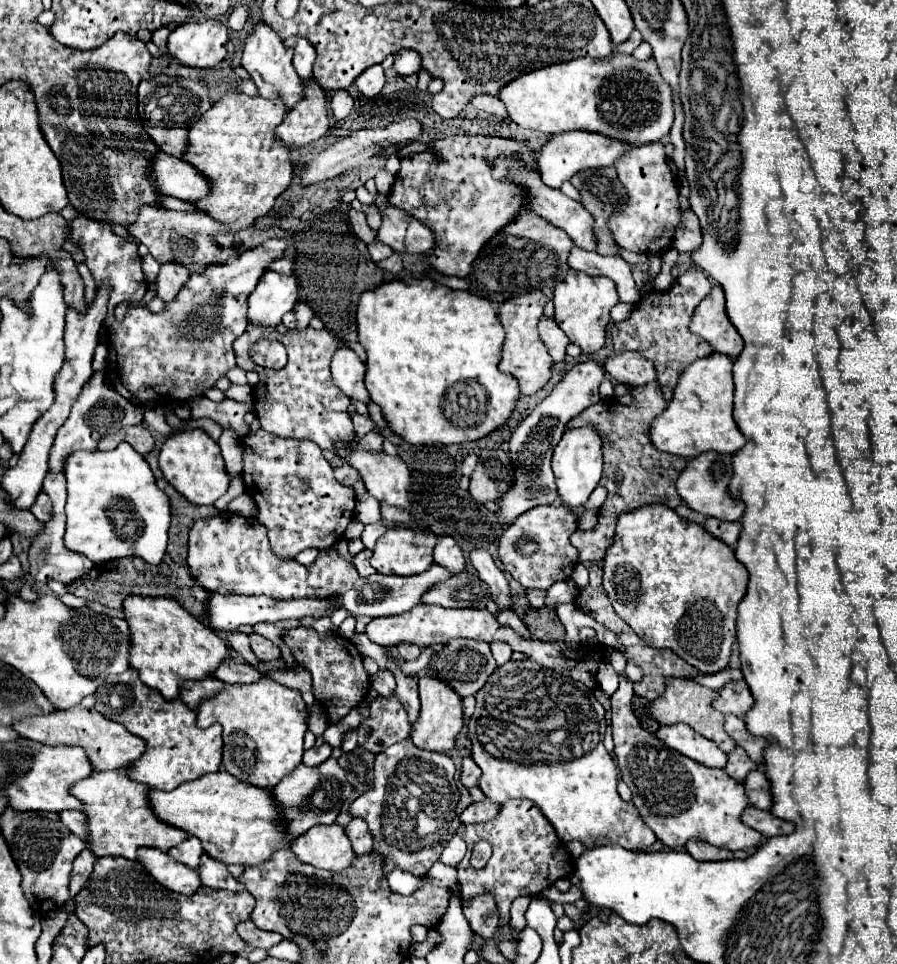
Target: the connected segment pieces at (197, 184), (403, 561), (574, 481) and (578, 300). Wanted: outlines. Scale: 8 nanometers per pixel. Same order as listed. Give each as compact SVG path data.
M163 152L155 154L153 158L151 182L155 182L155 188L161 194L191 202L203 198L211 190L207 178L203 178L203 174L199 174L193 166L189 166L181 158L167 156Z
M389 526L387 532L377 540L371 556L371 566L379 574L395 574L395 576L411 576L421 574L427 566L433 564L433 548L437 544L437 534L431 534L425 528L405 528L405 526Z
M583 426L583 428L567 428L561 442L555 448L553 454L553 472L555 472L555 482L559 490L559 498L563 500L565 506L569 508L581 508L591 492L597 488L601 474L603 474L603 442L595 434L595 428Z
M569 270L567 278L559 282L553 290L555 302L555 322L561 330L569 336L573 344L577 344L583 352L595 352L603 348L607 340L607 324L609 324L609 310L619 302L615 282L605 276L589 276L583 272Z

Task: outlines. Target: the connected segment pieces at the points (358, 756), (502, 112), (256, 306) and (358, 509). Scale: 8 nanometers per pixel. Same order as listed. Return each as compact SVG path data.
M357 746L355 750L341 754L341 758L337 762L345 770L345 774L357 794L365 794L367 788L371 788L375 754L371 754L363 746Z
M483 94L483 96L475 96L471 100L471 106L475 106L477 110L483 110L487 114L493 114L497 118L509 118L507 114L507 108L503 106L503 102L497 98L497 96L489 96L489 94Z
M265 272L257 284L257 288L249 294L249 320L261 326L277 326L285 312L289 312L297 302L297 278L293 274Z
M363 494L357 498L357 506L355 506L355 518L363 524L371 524L371 522L381 522L381 512L379 512L379 500L371 498L371 494Z

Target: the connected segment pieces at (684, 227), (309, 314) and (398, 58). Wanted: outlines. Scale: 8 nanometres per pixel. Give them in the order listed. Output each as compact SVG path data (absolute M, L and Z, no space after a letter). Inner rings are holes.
M681 210L683 222L679 224L679 230L675 230L673 246L679 252L693 252L701 246L701 228L699 218L691 210Z
M297 302L293 312L295 312L295 318L297 318L297 328L307 328L311 318L313 318L313 310L305 302Z
M399 50L395 54L395 64L393 64L395 72L399 76L409 76L409 74L417 74L421 70L421 58L415 50Z

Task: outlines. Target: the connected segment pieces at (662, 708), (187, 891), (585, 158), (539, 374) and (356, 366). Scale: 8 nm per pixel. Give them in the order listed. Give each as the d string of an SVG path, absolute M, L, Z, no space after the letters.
M669 678L665 682L665 690L663 694L653 700L647 708L647 714L651 718L655 718L659 724L677 724L677 722L683 722L683 724L689 724L695 732L699 732L701 736L713 740L725 754L729 754L737 744L735 740L723 730L723 714L719 714L717 710L711 708L711 702L715 700L717 692L715 690L709 690L705 686L699 686L691 680L685 680L685 678Z
M141 848L139 850L139 862L151 872L151 876L169 888L171 892L191 896L195 890L199 890L199 872L183 866L181 862L175 862L169 854L155 850L155 848Z
M563 132L557 136L551 136L545 146L539 148L539 152L533 152L535 168L549 188L559 188L565 180L569 180L573 174L587 170L587 168L603 168L613 166L613 162L623 156L625 150L629 150L629 144L623 144L619 140L607 138L603 134L591 134L591 132Z
M529 292L529 294L523 294L523 296L517 296L517 298L503 302L499 308L499 320L507 332L505 342L503 342L503 358L499 362L499 370L513 374L517 378L523 394L535 394L551 378L553 358L545 350L545 346L539 338L539 332L537 332L537 322L543 316L545 300L547 298L543 292Z
M339 340L337 352L333 354L331 360L331 374L333 374L333 382L351 398L357 398L361 402L367 404L369 400L369 392L363 384L363 376L365 376L365 366L359 360L359 356L349 348L347 342Z

